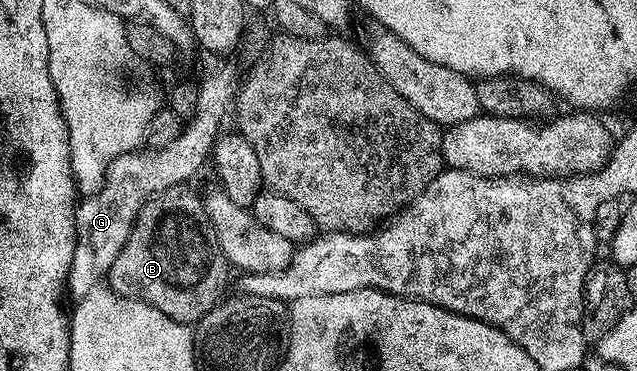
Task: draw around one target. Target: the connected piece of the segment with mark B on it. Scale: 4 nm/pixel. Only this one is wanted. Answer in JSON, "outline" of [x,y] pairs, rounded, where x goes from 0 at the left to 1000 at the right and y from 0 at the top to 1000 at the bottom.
{"outline":[[[287,496],[261,507],[220,563],[204,636],[198,658],[192,658],[192,679],[185,679],[185,701],[179,701],[166,752],[168,768],[174,771],[181,792],[229,811],[267,863],[290,873],[312,868],[322,841],[347,811],[361,736],[358,704],[339,642],[338,615],[327,588],[322,536],[316,528],[312,534],[298,504],[301,501]]]}

